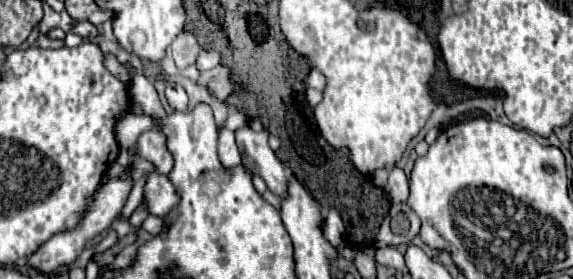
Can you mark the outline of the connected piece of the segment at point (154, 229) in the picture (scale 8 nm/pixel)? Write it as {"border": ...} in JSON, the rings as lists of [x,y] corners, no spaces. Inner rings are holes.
{"border":[[[150,215],[144,223],[142,223],[142,229],[152,233],[152,235],[160,235],[160,231],[164,229],[164,219],[162,217],[156,217],[156,215]]]}

